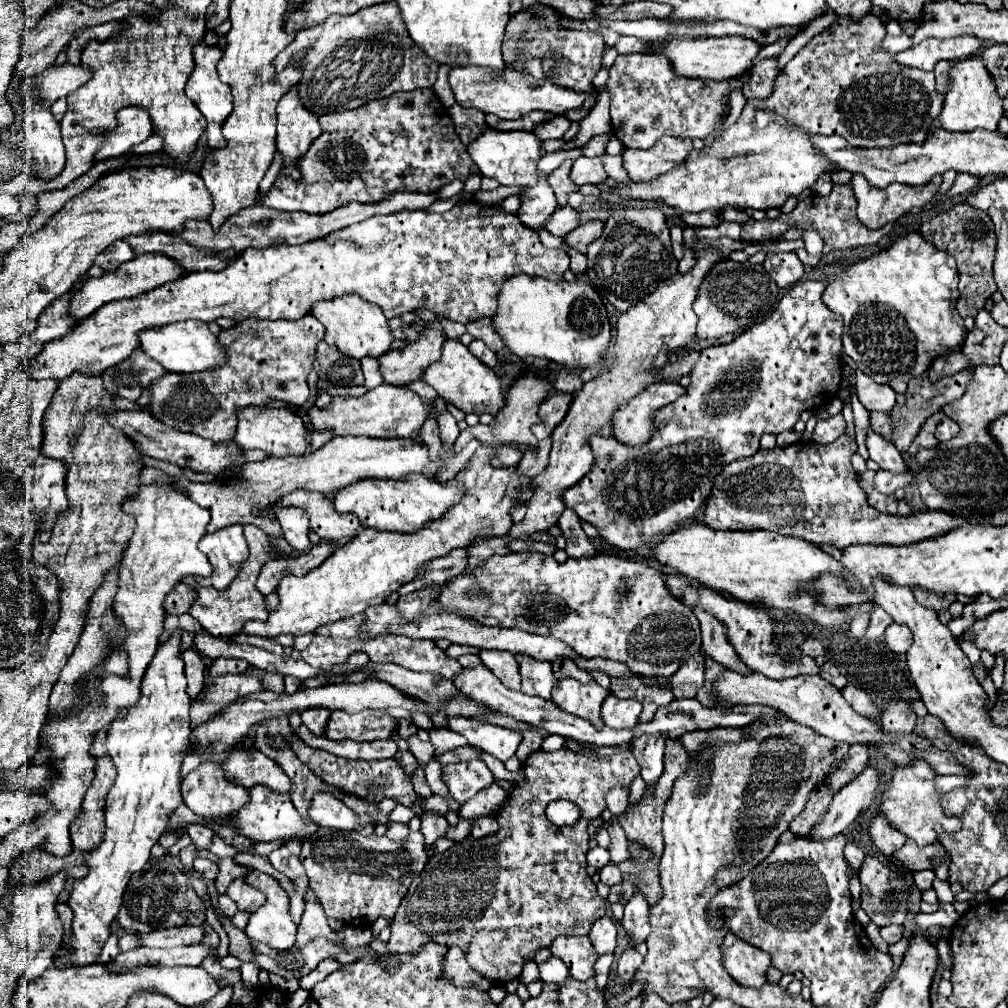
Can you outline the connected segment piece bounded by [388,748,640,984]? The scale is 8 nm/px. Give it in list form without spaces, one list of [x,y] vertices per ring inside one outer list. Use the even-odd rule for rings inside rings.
[[[567,748],[554,752],[538,750],[522,768],[528,782],[514,784],[510,800],[506,800],[504,810],[496,816],[500,830],[480,840],[466,838],[442,856],[432,856],[408,888],[408,894],[392,920],[392,938],[388,940],[390,954],[412,952],[428,942],[460,946],[466,950],[466,958],[474,970],[496,984],[506,984],[520,976],[524,960],[532,958],[538,948],[548,948],[560,934],[584,936],[590,932],[592,924],[606,914],[606,900],[598,896],[596,884],[586,872],[586,852],[590,848],[586,826],[606,810],[604,796],[610,788],[616,784],[630,786],[640,774],[634,754],[627,750],[604,758],[588,758]],[[552,800],[570,800],[578,804],[582,818],[574,826],[554,826],[544,812]]]

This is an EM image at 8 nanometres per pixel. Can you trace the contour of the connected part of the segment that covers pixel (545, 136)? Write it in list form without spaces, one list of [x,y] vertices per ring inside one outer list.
[[[552,116],[552,118],[548,118],[546,122],[542,122],[538,128],[534,126],[532,132],[536,132],[536,136],[538,136],[540,140],[550,140],[550,138],[562,138],[568,128],[570,128],[570,120],[566,120],[564,116],[562,116],[562,118]]]

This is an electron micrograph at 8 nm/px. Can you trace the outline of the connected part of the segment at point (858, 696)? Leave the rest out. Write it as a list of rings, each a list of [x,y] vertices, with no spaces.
[[[846,684],[846,686],[840,690],[840,694],[842,694],[842,696],[846,698],[846,702],[854,708],[854,712],[858,712],[860,716],[864,716],[864,718],[868,718],[868,720],[878,722],[878,718],[880,718],[880,708],[872,702],[872,698],[870,698],[864,690],[860,690],[860,688],[852,686],[852,684]]]

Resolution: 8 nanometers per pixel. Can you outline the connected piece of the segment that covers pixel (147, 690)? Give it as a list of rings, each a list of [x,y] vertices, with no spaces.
[[[180,632],[158,646],[144,678],[142,698],[134,708],[118,714],[106,738],[106,754],[118,770],[116,784],[104,804],[106,830],[100,848],[88,856],[88,874],[74,882],[66,904],[72,908],[70,950],[60,948],[56,958],[66,958],[70,966],[90,966],[98,962],[100,950],[110,936],[110,926],[122,906],[122,894],[130,876],[140,870],[152,846],[168,828],[168,818],[182,804],[180,766],[190,734],[190,698],[186,694],[184,662],[180,660]]]

